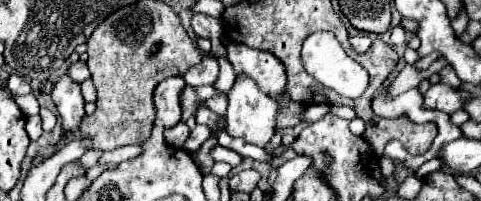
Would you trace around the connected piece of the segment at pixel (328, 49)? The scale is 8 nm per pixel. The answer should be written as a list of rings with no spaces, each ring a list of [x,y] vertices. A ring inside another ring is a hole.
[[[314,33],[312,37],[308,37],[304,41],[304,47],[302,47],[302,65],[306,69],[308,75],[312,75],[320,85],[328,87],[328,89],[334,89],[336,93],[340,93],[342,97],[350,97],[350,99],[358,99],[366,85],[368,85],[368,73],[366,69],[362,69],[362,65],[358,65],[356,61],[352,61],[342,45],[338,43],[338,39],[332,35],[332,33]]]

